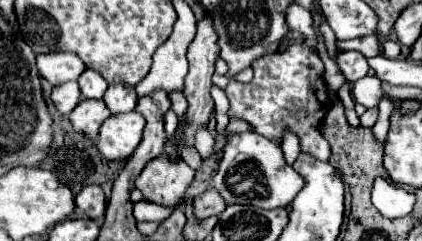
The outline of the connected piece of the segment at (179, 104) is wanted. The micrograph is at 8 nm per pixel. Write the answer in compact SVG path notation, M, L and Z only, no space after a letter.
M171 91L169 93L169 101L171 101L171 109L179 115L179 125L183 127L183 115L187 111L187 99L183 97L183 93L177 93L177 91Z

